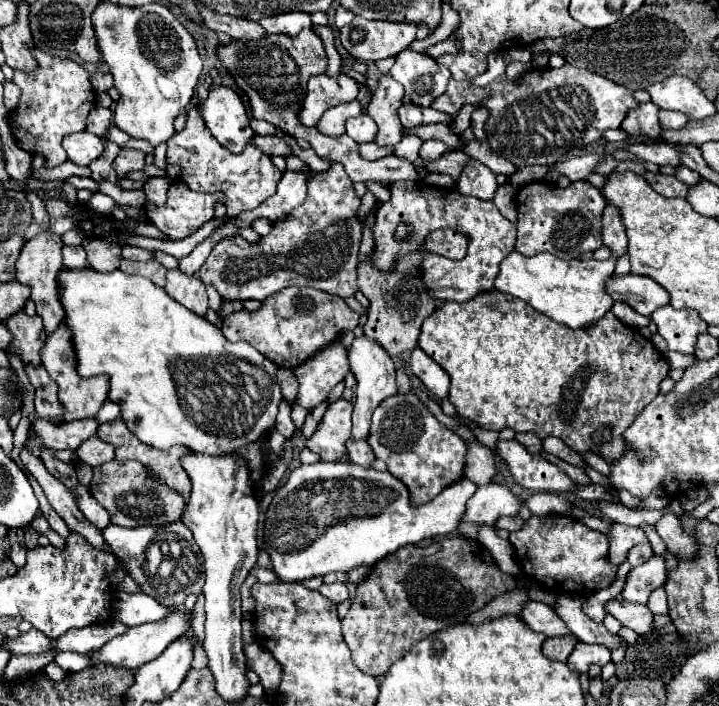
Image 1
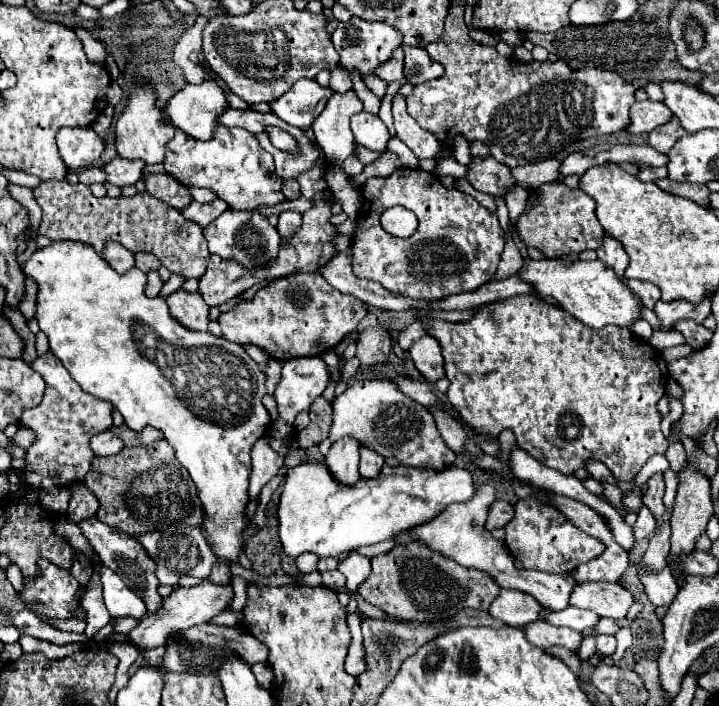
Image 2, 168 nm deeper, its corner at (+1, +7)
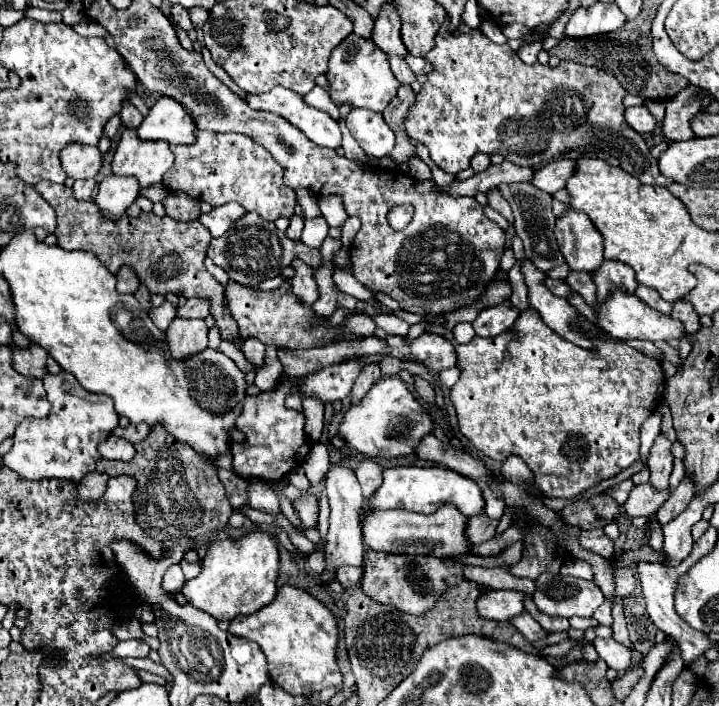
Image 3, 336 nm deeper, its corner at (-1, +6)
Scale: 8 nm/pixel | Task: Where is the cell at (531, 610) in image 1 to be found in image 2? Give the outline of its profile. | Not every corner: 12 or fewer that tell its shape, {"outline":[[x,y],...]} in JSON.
{"outline":[[501,590],[489,614],[521,628],[537,620],[541,604],[519,590]]}

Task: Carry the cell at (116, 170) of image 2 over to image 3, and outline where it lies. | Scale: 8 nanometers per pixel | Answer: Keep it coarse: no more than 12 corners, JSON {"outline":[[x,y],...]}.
{"outline":[[109,175],[95,203],[109,219],[125,215],[137,199],[133,175]]}

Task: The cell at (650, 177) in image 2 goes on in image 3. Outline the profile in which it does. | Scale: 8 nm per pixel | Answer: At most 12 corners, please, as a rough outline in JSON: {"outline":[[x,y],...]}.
{"outline":[[447,19],[403,123],[443,171],[597,145],[667,187],[605,69]]}

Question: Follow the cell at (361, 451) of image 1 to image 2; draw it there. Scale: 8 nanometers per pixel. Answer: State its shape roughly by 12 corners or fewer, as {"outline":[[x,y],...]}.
{"outline":[[361,448],[361,476],[375,478],[383,458],[369,448]]}

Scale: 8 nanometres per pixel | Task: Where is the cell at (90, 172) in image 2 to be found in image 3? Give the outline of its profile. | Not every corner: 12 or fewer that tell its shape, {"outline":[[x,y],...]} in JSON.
{"outline":[[95,179],[75,181],[73,195],[81,201],[91,199]]}

